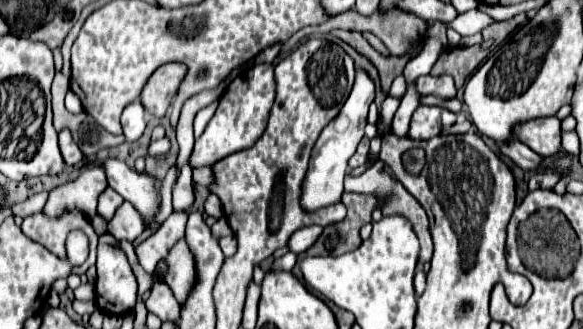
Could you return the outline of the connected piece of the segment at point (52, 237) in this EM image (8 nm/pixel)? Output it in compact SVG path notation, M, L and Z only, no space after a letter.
M78 211L66 213L60 219L48 219L42 213L36 213L36 215L26 217L24 223L22 223L22 231L24 231L26 237L30 237L32 241L44 245L50 253L54 253L56 257L62 257L62 259L66 257L66 237L74 229L82 229L86 233L88 241L90 241L88 259L82 265L72 269L72 273L82 275L82 273L86 273L86 269L90 265L94 265L94 261L96 261L96 243L98 243L98 235L94 233L90 221L82 213L78 213Z

